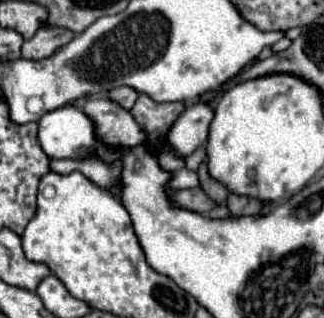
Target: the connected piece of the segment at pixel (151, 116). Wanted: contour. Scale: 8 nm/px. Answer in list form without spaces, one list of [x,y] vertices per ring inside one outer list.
[[[139,95],[135,107],[131,109],[131,115],[145,127],[147,131],[147,147],[151,151],[157,151],[173,121],[179,117],[179,113],[185,109],[185,103],[157,103],[149,99],[147,95]]]

